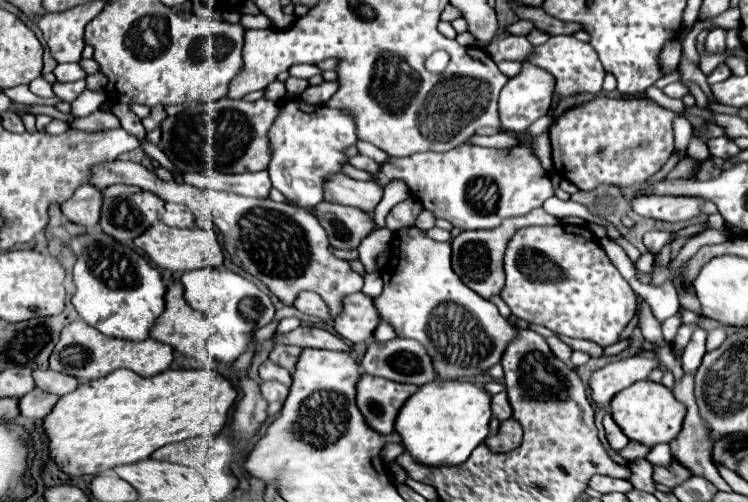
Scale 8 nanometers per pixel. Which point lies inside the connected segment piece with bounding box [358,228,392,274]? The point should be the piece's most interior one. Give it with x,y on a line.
379,241

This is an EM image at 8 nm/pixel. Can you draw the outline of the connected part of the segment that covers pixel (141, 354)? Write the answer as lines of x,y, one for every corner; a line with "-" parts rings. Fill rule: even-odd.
76,320
62,330
60,340
50,354
50,370
74,376
80,382
102,378
118,368
128,368
128,370
148,378
148,376
164,372
170,366
170,362
174,358
172,352
174,352
172,348
168,348
166,344
160,344
152,338
144,340
144,342
128,342
128,340
120,340
120,338
110,338
110,336
100,334
96,328
88,326
86,322

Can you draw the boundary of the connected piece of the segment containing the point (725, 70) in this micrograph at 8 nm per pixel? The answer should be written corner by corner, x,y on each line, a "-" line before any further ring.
721,63
718,68
714,68
714,72
712,72
712,74
708,74
708,78
706,78
706,80
708,80
708,84
712,86
712,84
716,84
716,82
726,80
730,74
732,74
732,72
730,72
730,68
728,68
725,63

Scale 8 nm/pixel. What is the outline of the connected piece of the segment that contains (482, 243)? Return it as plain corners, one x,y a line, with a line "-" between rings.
538,208
538,210
528,212
526,216
508,218
494,230
462,232
460,236
456,236
452,240
452,268
454,268
454,272
460,276
460,280
470,290
480,294
482,298
490,300
492,296
498,296
500,290
504,288
504,282
506,282
506,272
504,272
504,252
506,252
506,246
508,246
510,238
516,234
516,230
520,230
524,226
534,226
534,224
536,226
556,226
556,224
560,224
560,220
556,216
550,216
542,208

